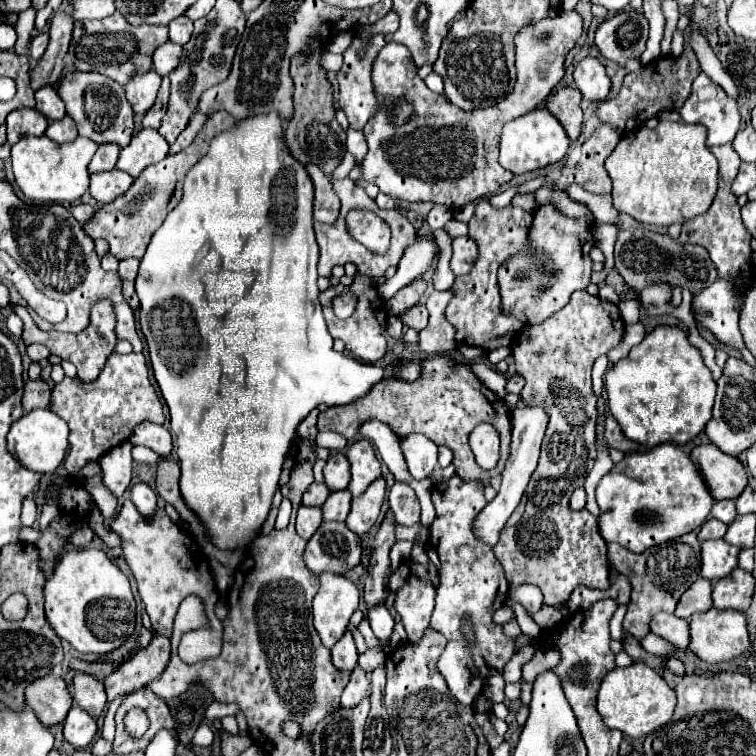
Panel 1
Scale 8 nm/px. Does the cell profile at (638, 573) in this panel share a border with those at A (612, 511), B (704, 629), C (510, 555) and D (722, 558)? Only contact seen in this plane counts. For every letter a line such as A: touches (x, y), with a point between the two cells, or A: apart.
A: touches (649, 547)
B: apart
C: touches (607, 557)
D: touches (700, 559)

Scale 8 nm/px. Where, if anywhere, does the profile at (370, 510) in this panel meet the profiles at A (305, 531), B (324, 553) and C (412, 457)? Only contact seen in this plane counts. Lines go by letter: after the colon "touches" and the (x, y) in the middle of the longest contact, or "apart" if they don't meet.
A: apart
B: touches (350, 529)
C: apart

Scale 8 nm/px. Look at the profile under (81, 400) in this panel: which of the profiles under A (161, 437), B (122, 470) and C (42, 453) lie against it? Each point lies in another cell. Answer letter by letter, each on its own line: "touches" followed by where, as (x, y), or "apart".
A: touches (143, 421)
B: touches (112, 448)
C: touches (68, 430)

